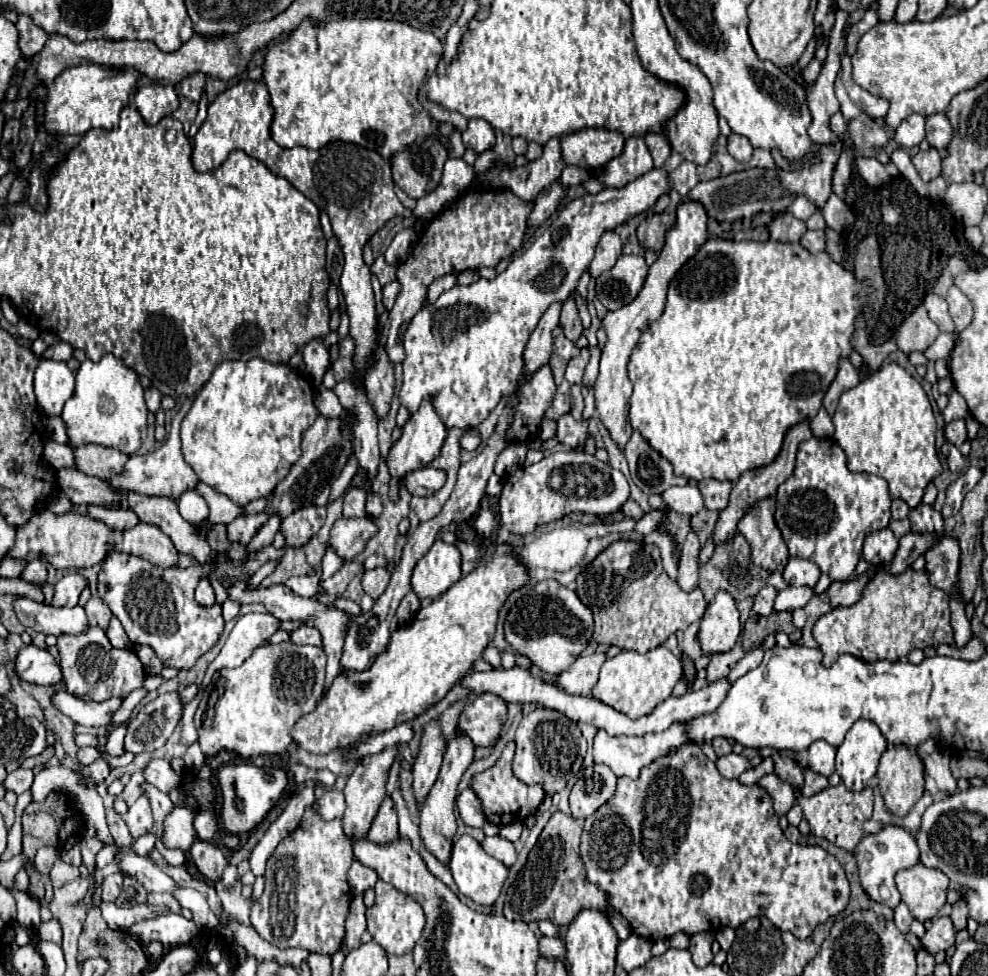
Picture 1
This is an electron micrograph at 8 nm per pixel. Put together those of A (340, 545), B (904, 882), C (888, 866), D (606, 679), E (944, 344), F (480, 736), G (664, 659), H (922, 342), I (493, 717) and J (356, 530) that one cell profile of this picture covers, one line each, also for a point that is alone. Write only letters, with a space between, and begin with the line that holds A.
A J
B
C
D G
E
F I
H

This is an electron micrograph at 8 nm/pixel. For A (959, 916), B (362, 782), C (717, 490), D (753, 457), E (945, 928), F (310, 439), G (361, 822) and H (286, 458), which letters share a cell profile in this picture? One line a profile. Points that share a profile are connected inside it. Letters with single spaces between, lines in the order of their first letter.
A
B G
C
D
E
F
H

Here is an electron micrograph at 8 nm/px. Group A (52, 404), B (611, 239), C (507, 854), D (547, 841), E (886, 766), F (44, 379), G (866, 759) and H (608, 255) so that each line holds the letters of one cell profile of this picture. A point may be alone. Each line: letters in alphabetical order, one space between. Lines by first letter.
A F
B H
C
D
E
G

